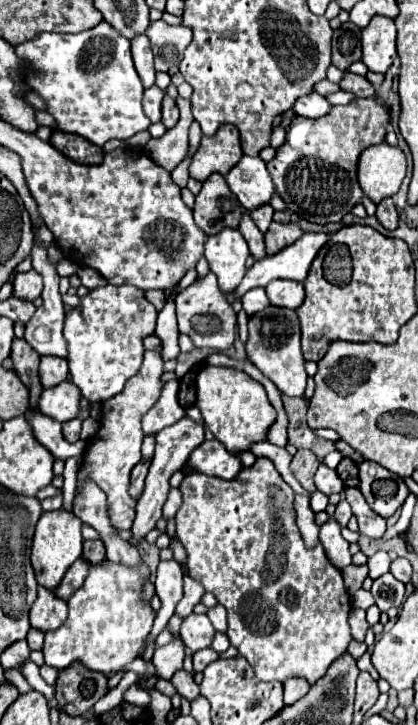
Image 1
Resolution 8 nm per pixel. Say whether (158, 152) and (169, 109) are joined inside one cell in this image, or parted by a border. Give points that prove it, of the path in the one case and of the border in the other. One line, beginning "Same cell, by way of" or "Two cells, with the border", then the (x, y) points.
Two cells, with the border (167, 129), (171, 129), (179, 121), (179, 109), (176, 100)

